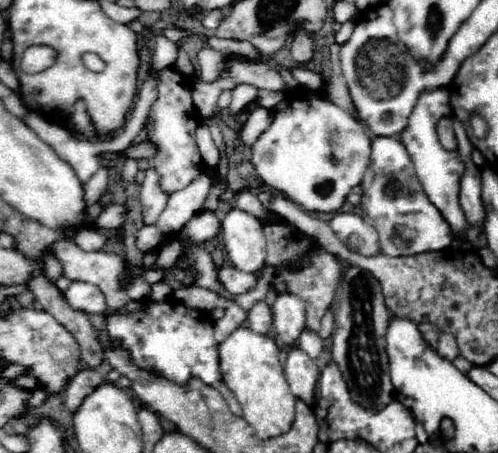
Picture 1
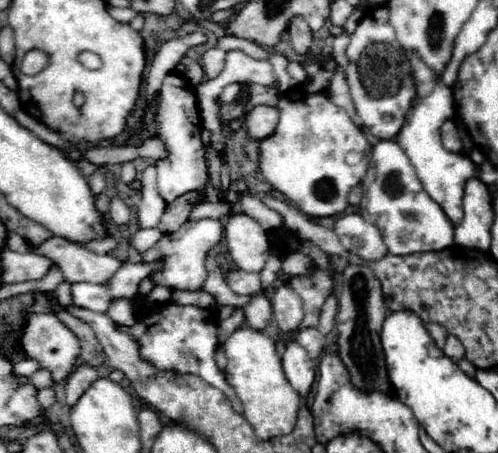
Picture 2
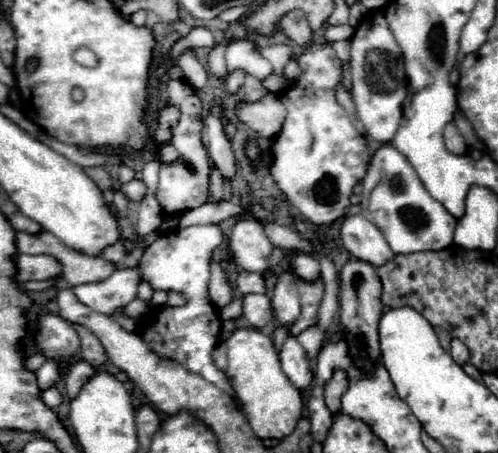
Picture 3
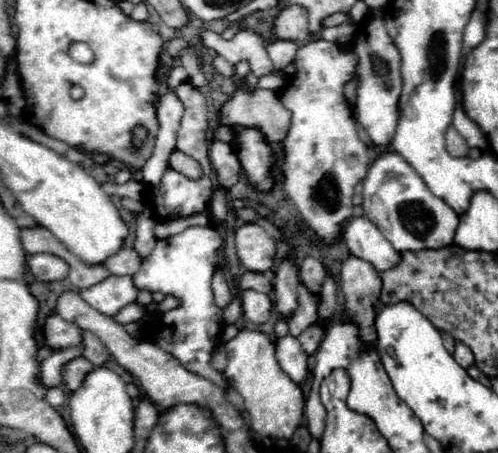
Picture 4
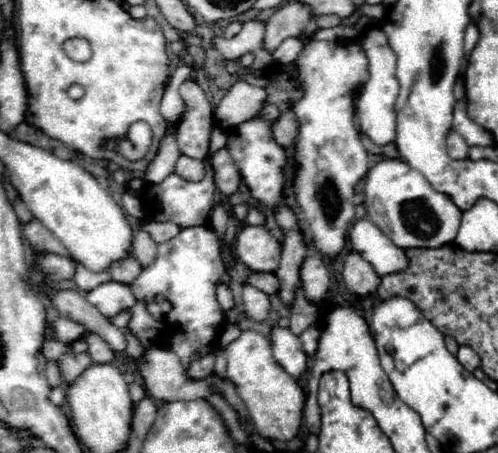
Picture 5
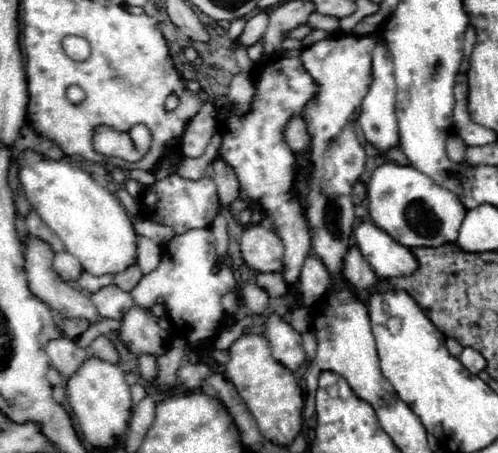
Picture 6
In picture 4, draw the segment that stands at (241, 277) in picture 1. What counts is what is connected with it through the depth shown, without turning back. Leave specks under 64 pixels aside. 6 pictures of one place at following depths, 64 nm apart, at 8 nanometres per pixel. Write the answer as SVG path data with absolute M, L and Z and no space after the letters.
M246 272L246 274L240 278L240 288L242 288L242 290L256 290L256 292L268 294L268 292L272 290L272 284L270 284L268 276L264 276L264 274Z

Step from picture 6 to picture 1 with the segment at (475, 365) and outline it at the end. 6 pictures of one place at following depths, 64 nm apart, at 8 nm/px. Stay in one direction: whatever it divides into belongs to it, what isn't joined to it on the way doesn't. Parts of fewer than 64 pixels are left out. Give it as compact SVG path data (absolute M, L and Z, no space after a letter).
M440 334L438 338L438 348L436 352L446 358L446 360L454 360L458 356L458 344L456 344L456 338L452 334Z

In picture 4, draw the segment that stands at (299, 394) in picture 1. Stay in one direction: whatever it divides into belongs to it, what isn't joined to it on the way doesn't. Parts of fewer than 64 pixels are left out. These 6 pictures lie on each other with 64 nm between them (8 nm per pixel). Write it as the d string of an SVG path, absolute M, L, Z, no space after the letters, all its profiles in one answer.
M284 336L276 342L276 358L280 368L296 382L302 384L308 378L308 354L302 350L298 338Z

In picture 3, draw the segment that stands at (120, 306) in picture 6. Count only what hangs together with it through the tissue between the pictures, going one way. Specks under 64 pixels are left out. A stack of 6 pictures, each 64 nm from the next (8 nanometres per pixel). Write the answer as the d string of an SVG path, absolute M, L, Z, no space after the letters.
M120 268L108 280L96 284L78 284L72 288L76 298L100 314L112 314L137 297L140 268Z

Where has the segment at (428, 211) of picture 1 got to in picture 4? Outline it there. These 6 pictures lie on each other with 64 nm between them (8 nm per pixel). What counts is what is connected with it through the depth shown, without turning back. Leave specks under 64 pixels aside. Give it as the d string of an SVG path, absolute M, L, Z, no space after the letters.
M394 150L380 154L364 178L364 216L374 222L386 240L398 250L426 250L426 248L446 248L454 240L458 228L458 214L446 206L444 200L436 198L418 172Z

